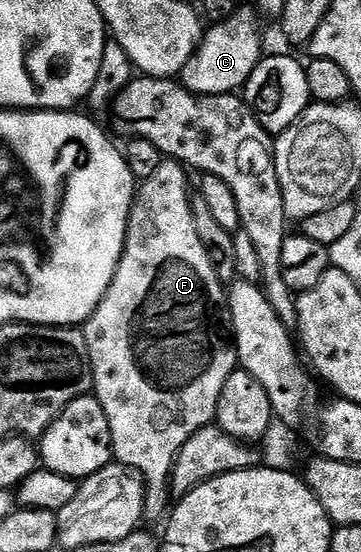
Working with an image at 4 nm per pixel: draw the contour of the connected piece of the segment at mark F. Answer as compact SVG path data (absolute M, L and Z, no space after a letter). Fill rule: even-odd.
M162 160L159 168L152 176L147 176L136 187L133 207L129 210L129 227L125 233L125 247L117 265L115 276L103 296L103 300L95 308L89 321L83 329L87 348L91 352L91 368L93 369L93 394L103 404L103 412L107 412L107 422L111 424L113 440L113 457L122 466L128 466L136 472L145 483L145 518L164 519L171 510L171 479L173 466L177 463L181 449L195 432L204 426L214 425L217 409L221 407L223 384L238 369L237 343L233 340L233 331L227 309L227 290L219 280L217 268L207 256L207 248L203 248L203 240L199 240L199 232L195 232L195 216L193 215L193 200L189 190L189 178L186 167L176 160Z

